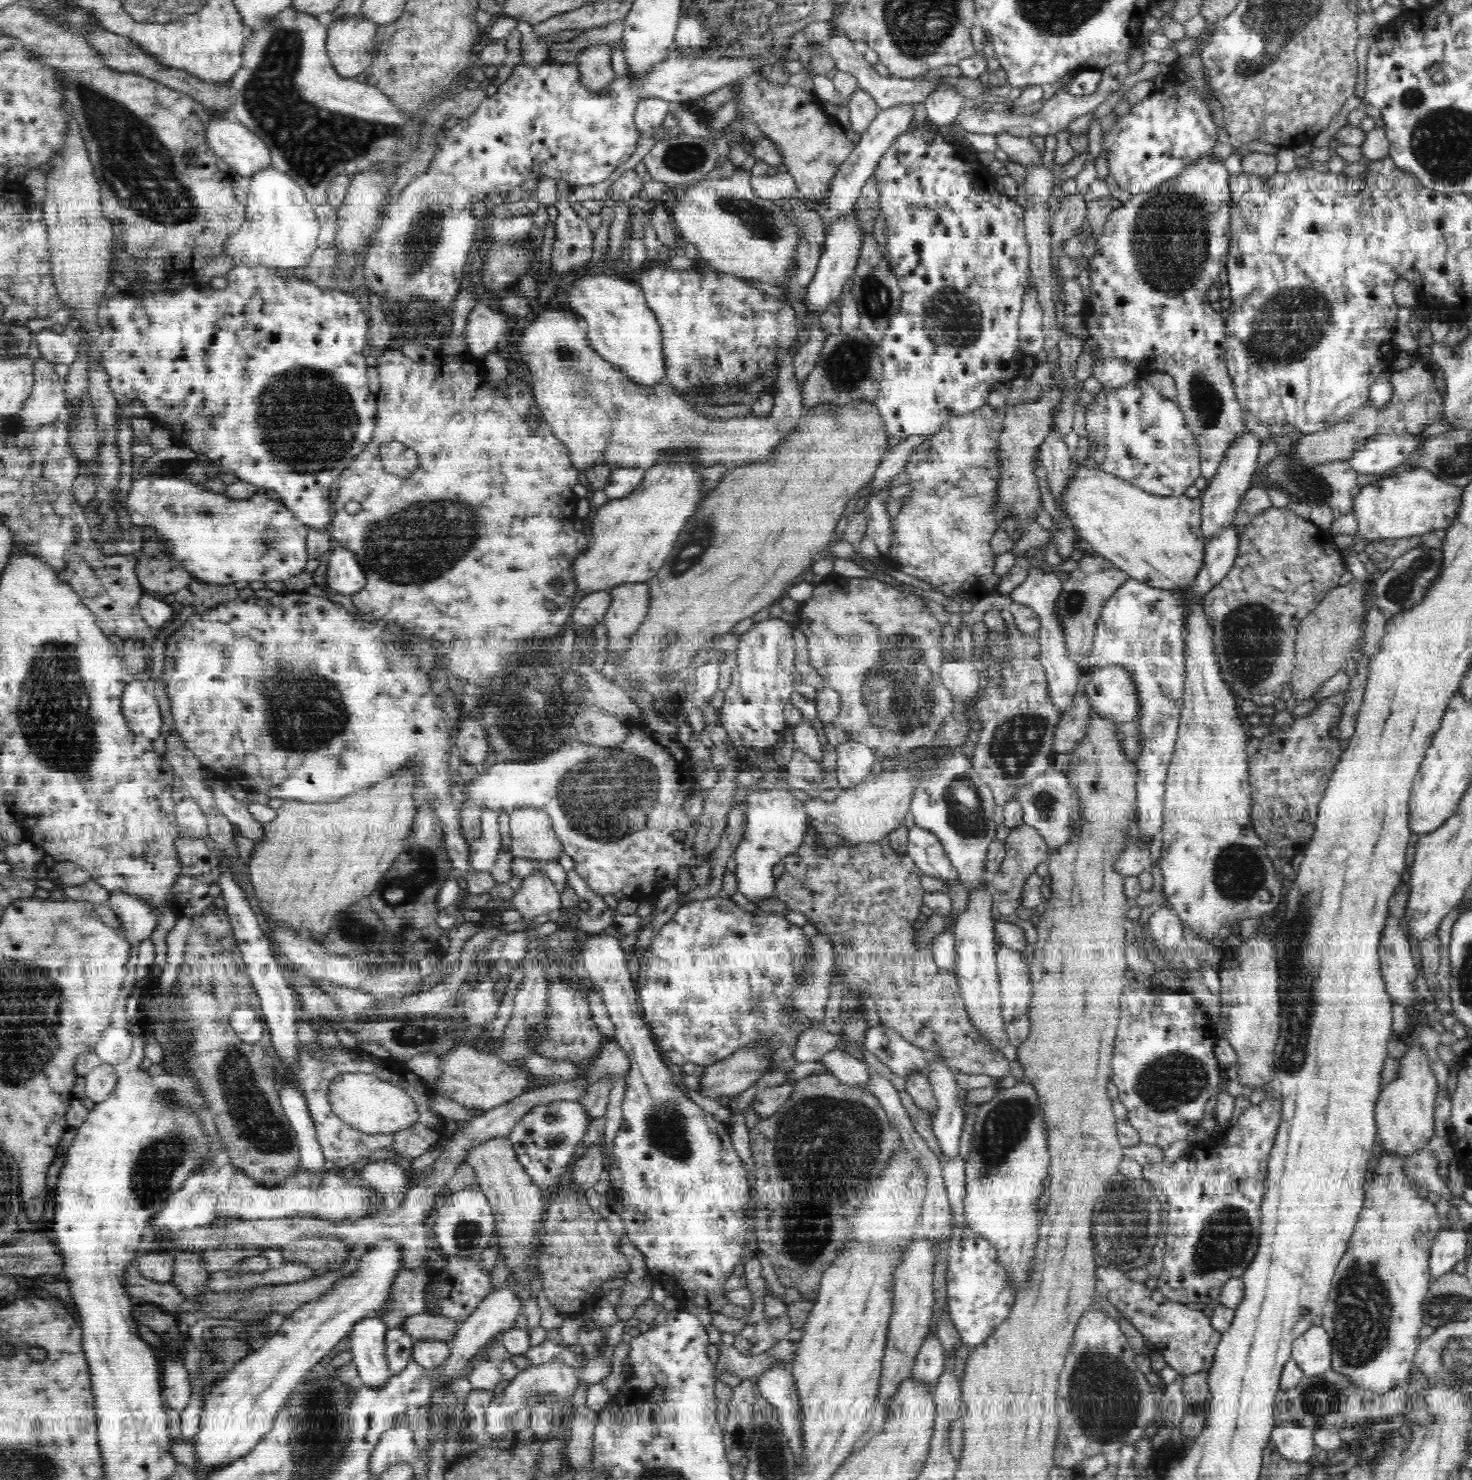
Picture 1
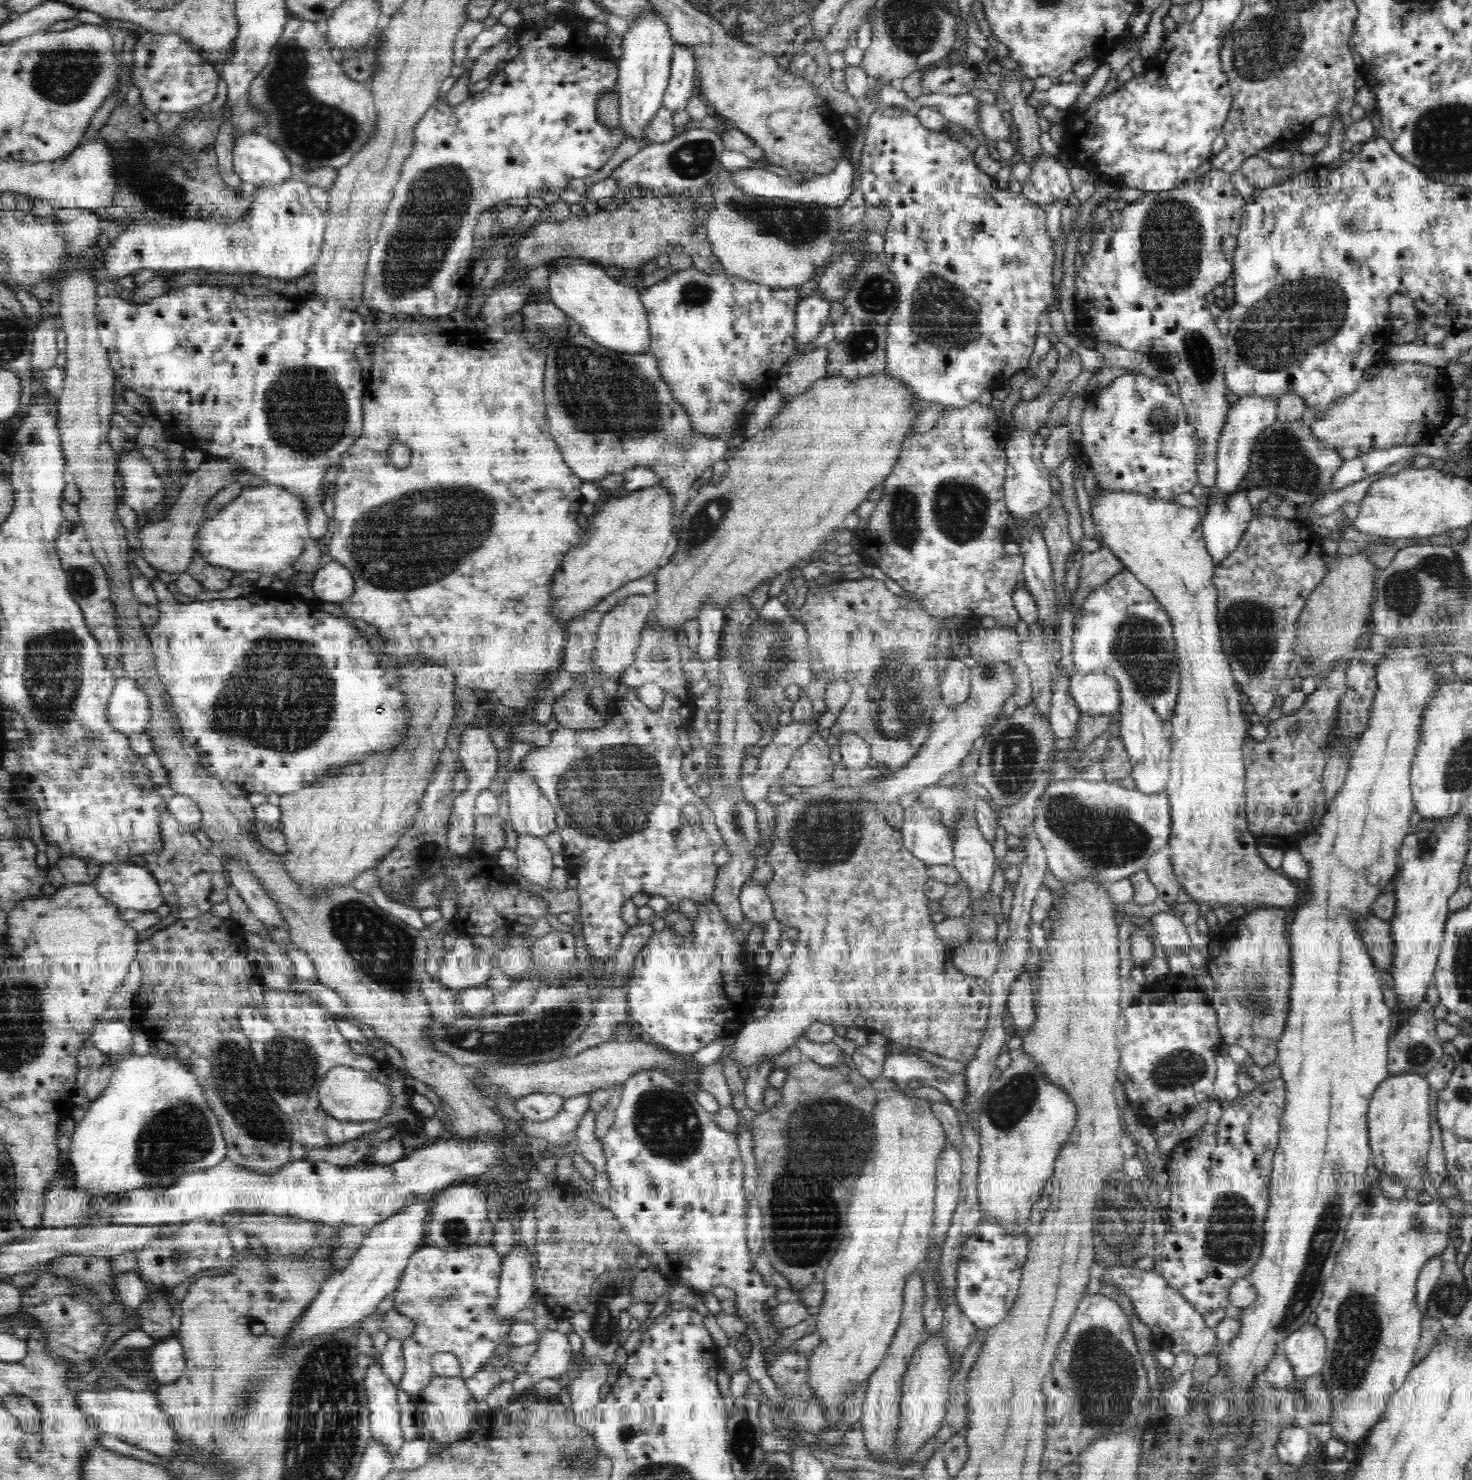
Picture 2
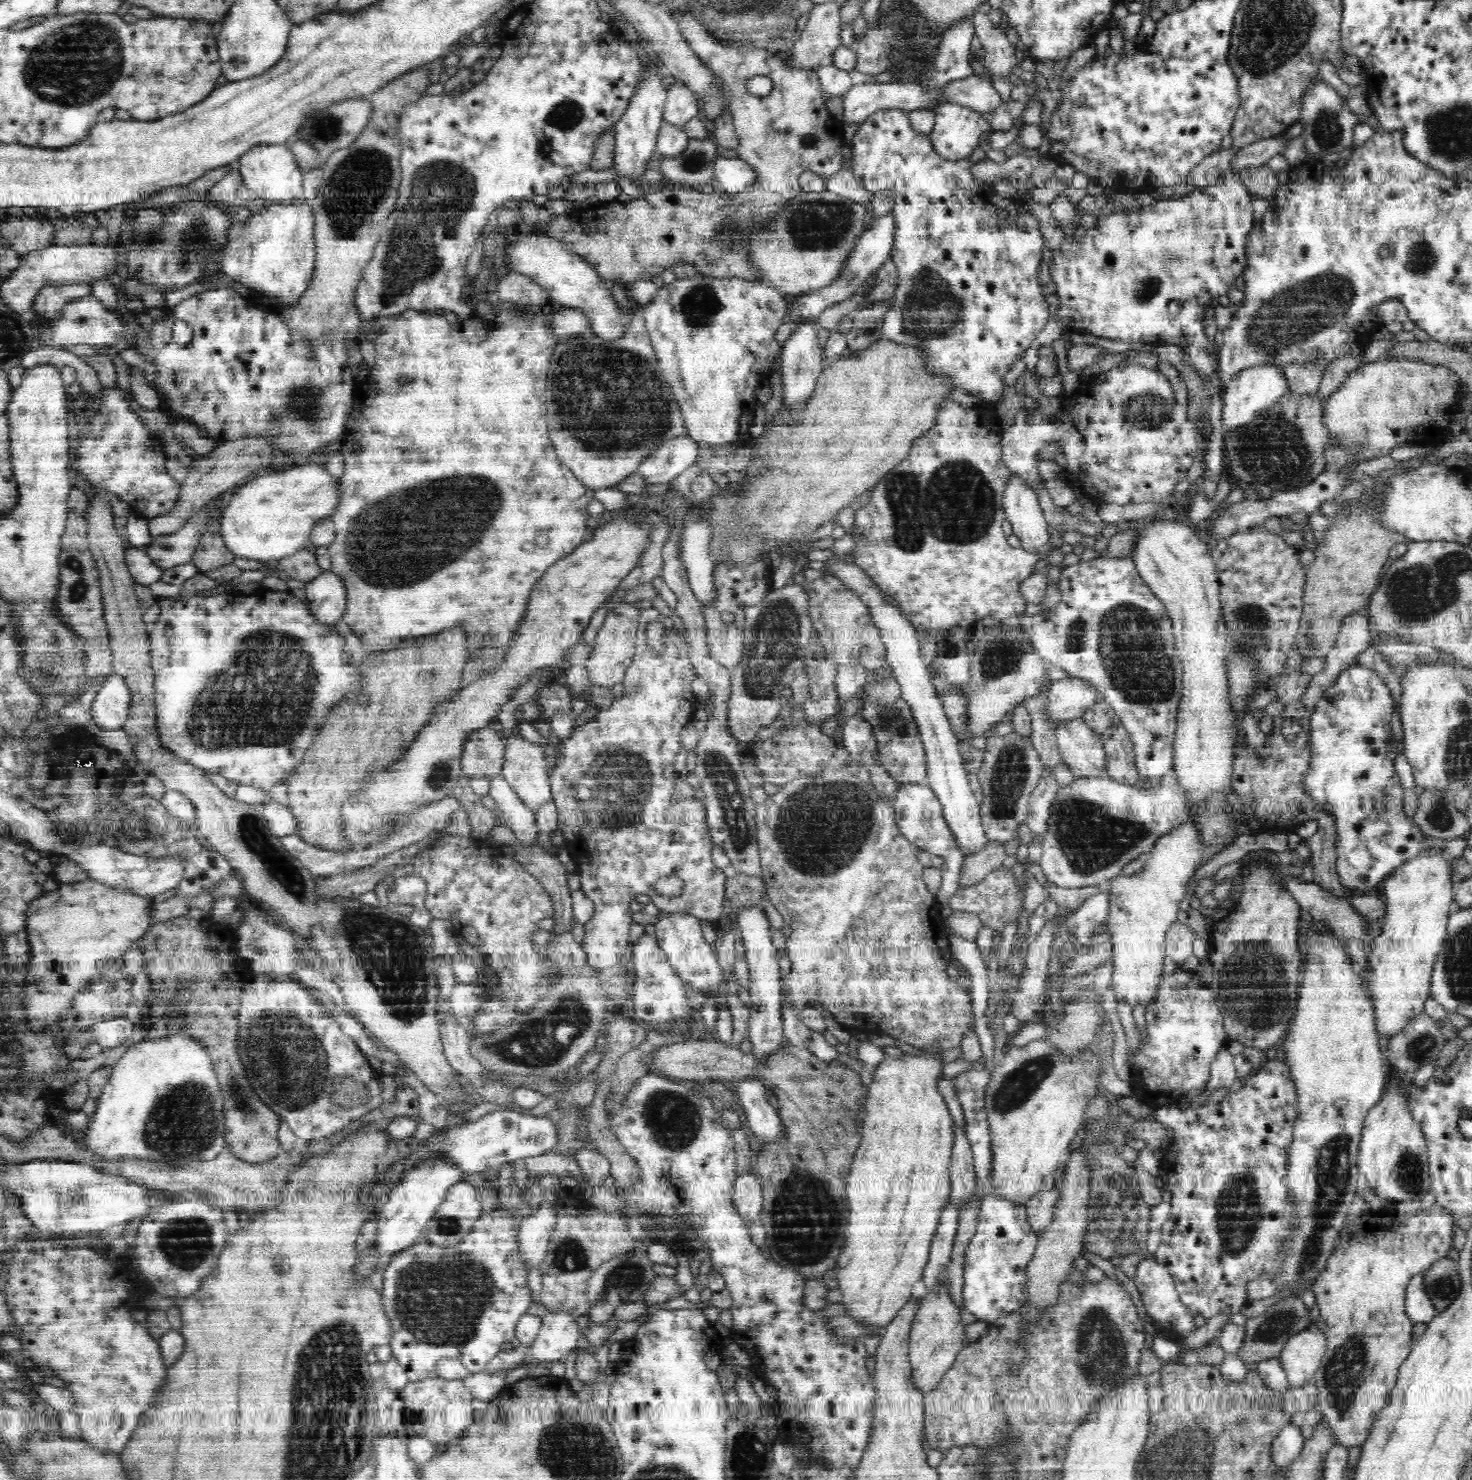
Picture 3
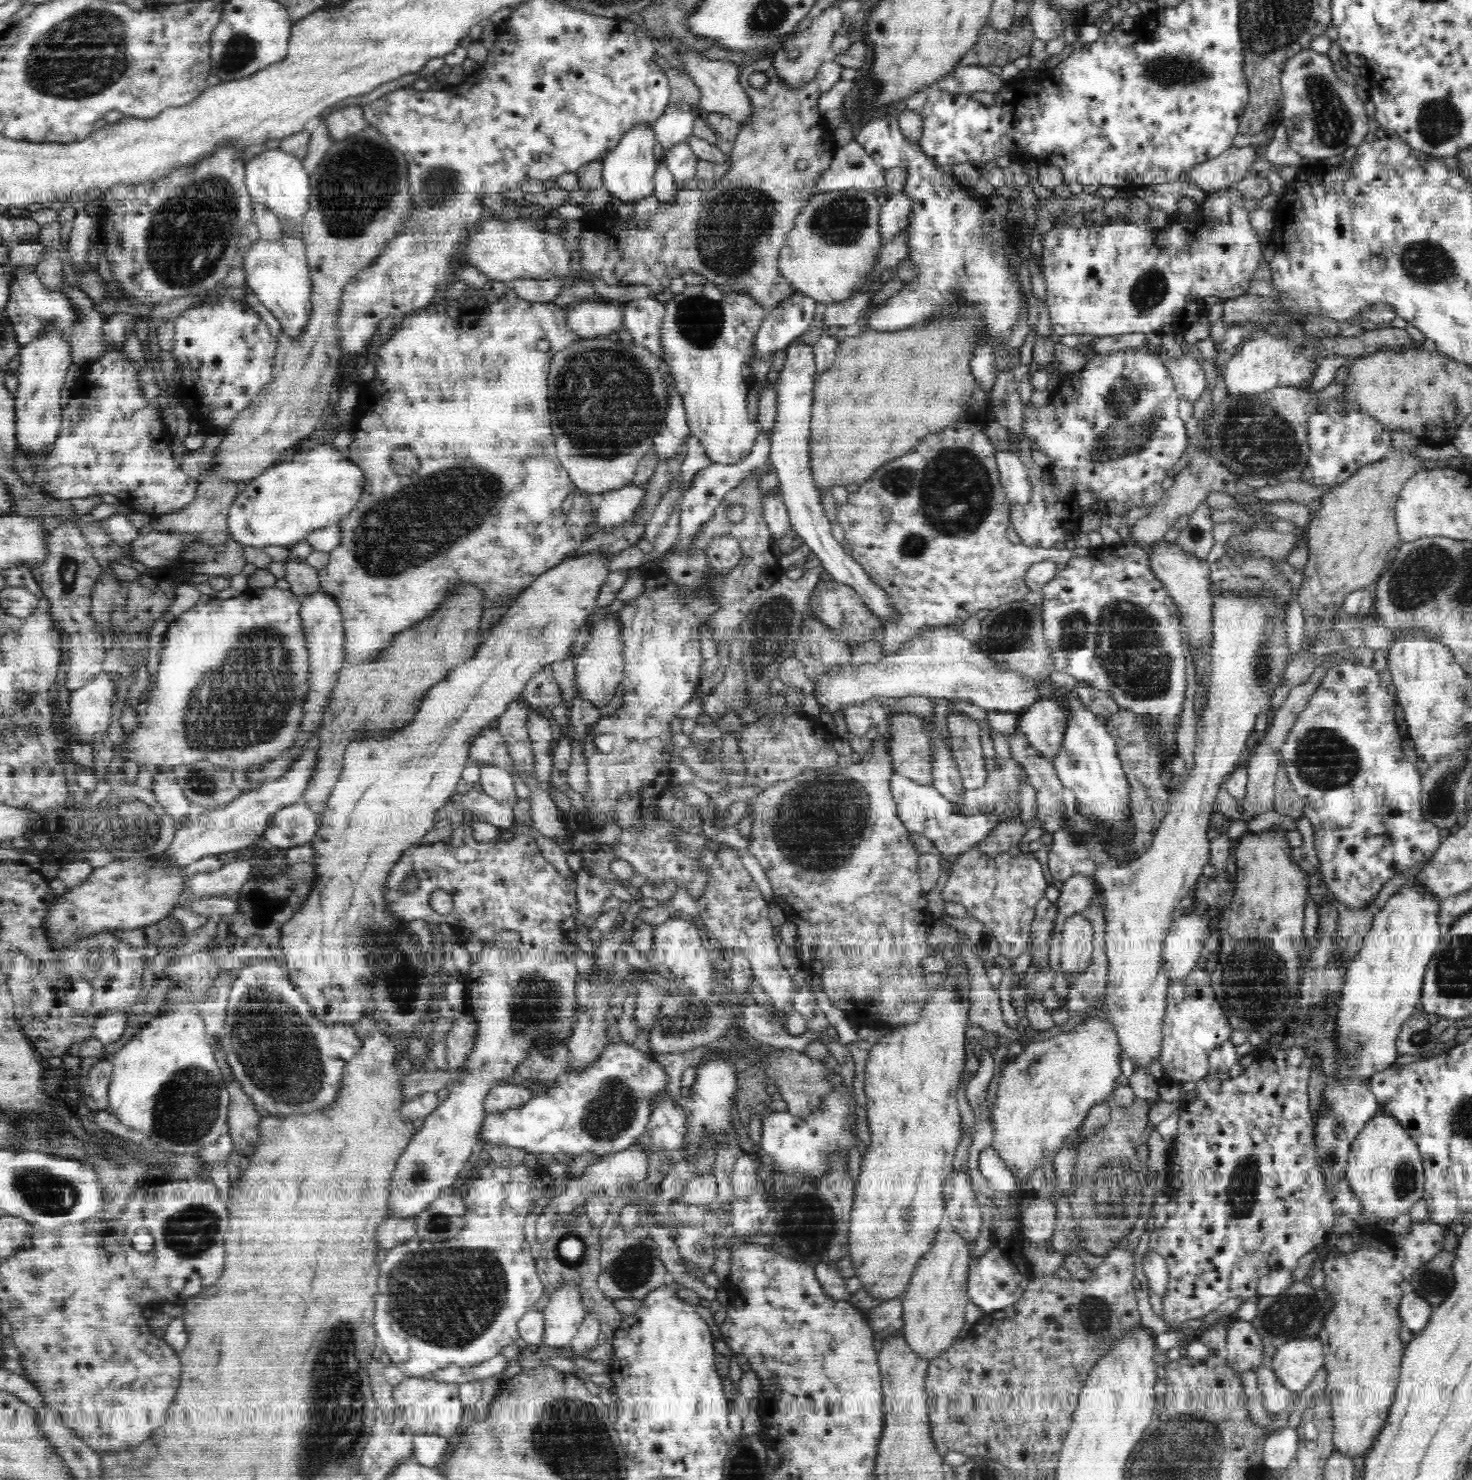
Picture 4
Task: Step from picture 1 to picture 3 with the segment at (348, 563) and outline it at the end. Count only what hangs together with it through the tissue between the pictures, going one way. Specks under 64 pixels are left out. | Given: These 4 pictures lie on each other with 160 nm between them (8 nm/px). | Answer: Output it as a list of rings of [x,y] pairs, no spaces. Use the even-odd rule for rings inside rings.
[[[324,571],[318,578],[306,583],[308,610],[316,619],[326,624],[334,624],[343,616],[346,605],[346,587],[340,577]]]

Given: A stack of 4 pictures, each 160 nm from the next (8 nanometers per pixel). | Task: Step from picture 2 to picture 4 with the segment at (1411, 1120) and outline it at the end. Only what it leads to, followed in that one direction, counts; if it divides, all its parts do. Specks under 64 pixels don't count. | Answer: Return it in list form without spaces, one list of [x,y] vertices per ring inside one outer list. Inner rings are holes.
[[[1378,1111],[1364,1125],[1352,1142],[1345,1169],[1347,1182],[1353,1194],[1360,1200],[1366,1216],[1394,1218],[1408,1214],[1408,1210],[1424,1199],[1425,1169],[1416,1141],[1400,1126],[1392,1115]]]

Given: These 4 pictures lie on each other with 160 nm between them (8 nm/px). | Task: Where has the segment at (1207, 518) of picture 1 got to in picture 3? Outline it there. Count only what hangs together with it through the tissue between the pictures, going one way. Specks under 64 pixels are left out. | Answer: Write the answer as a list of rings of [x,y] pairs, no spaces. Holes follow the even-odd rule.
[[[1254,364],[1252,368],[1242,369],[1232,380],[1226,381],[1223,394],[1222,426],[1225,432],[1232,432],[1248,422],[1252,422],[1262,410],[1273,405],[1288,392],[1288,384],[1284,372],[1276,364]]]

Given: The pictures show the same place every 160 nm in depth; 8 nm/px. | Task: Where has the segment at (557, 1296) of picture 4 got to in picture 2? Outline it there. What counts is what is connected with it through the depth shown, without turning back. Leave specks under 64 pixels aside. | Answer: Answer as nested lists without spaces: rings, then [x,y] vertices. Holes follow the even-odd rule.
[[[543,1330],[536,1354],[525,1363],[526,1372],[517,1373],[512,1380],[513,1392],[530,1392],[544,1378],[560,1378],[568,1370],[568,1364],[575,1360],[566,1333]]]

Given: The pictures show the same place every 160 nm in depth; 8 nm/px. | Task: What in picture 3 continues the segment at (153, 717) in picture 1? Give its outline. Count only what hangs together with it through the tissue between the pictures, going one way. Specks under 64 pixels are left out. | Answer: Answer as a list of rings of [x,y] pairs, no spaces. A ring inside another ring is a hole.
[[[115,673],[106,676],[106,682],[99,684],[100,694],[94,700],[92,716],[96,725],[104,730],[121,730],[129,718],[129,708],[132,705],[124,680]]]

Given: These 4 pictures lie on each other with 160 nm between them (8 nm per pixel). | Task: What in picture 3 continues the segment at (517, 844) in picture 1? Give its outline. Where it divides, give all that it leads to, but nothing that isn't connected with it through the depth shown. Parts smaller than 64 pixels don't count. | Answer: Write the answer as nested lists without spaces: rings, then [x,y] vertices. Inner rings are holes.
[[[519,730],[515,737],[506,740],[505,760],[501,774],[503,779],[512,787],[516,796],[529,808],[533,813],[545,802],[553,800],[551,784],[549,783],[549,764],[546,761],[545,746],[538,743],[530,743],[523,739]]]

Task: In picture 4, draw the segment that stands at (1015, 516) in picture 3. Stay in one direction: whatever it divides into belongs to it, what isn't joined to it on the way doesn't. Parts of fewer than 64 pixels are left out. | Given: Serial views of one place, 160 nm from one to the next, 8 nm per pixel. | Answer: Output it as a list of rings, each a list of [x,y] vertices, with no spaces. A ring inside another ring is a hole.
[[[997,449],[999,480],[1007,497],[1008,506],[1012,504],[1028,504],[1032,497],[1032,484],[1028,479],[1028,469],[1020,460],[1019,453],[1005,449]]]

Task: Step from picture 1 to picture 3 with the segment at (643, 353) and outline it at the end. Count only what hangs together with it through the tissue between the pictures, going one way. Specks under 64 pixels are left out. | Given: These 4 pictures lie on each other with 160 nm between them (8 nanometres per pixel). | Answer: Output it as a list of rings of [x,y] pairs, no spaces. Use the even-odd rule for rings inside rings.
[[[529,234],[510,246],[508,260],[514,272],[526,274],[536,286],[546,289],[550,300],[565,308],[583,312],[588,317],[590,330],[597,337],[604,340],[619,340],[628,332],[637,311],[632,312],[631,316],[624,314],[610,292],[609,283],[600,279],[595,268],[578,254],[572,253],[563,241],[558,241],[554,237],[544,237],[544,234]]]

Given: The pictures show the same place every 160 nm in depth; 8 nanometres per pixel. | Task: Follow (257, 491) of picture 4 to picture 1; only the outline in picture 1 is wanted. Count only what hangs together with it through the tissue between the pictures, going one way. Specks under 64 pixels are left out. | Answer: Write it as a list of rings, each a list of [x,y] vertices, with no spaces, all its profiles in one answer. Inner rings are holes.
[[[153,476],[132,482],[125,500],[131,523],[153,528],[166,545],[175,564],[182,565],[191,577],[208,584],[272,582],[288,580],[306,570],[308,564],[307,526],[296,515],[264,494],[247,499],[231,499],[209,492],[205,484],[178,478]]]

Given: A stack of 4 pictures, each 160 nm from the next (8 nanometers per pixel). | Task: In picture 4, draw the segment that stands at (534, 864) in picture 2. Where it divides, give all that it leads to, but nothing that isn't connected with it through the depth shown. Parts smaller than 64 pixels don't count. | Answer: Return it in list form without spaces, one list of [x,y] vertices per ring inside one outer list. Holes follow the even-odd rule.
[[[480,765],[480,783],[483,791],[500,804],[516,806],[518,796],[514,789],[514,776],[494,765]]]

